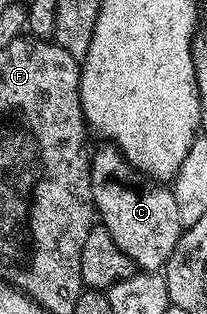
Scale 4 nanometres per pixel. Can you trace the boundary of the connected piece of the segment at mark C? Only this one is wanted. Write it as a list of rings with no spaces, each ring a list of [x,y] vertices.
[[[102,145],[98,152],[93,152],[90,184],[94,210],[100,216],[101,226],[112,233],[112,241],[132,257],[139,272],[161,272],[184,230],[173,190],[166,185],[152,185],[151,180],[133,167],[113,145]]]

